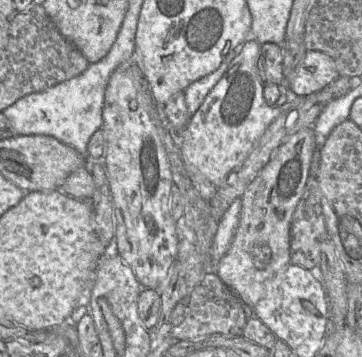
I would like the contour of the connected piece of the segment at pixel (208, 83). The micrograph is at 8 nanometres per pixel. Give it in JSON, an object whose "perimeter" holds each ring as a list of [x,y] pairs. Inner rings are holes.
{"perimeter":[[[230,49],[218,69],[193,82],[185,89],[184,93],[186,105],[191,116],[199,109],[210,90],[213,89],[213,87],[221,79],[233,59],[238,56],[241,51],[242,50],[238,50],[236,52],[235,49]]]}

